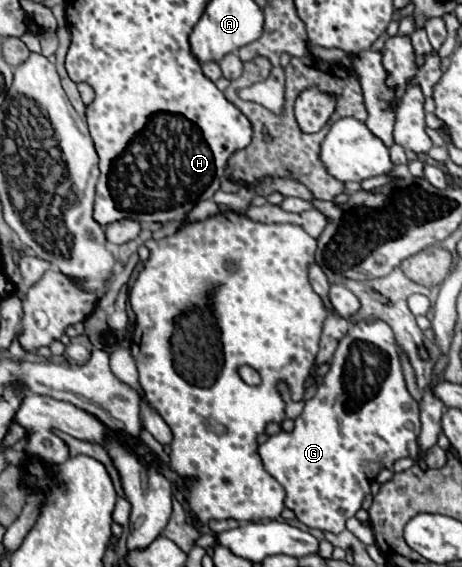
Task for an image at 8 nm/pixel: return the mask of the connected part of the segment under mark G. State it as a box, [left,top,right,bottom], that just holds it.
[257,321,421,533]

